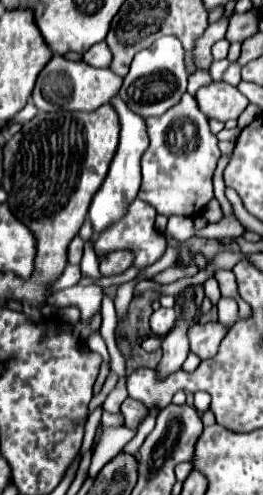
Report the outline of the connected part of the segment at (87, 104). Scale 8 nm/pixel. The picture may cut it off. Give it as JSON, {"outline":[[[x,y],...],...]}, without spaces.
{"outline":[[[53,56],[47,66],[41,70],[35,90],[33,90],[33,104],[43,112],[59,112],[59,110],[81,110],[93,112],[101,104],[107,104],[111,98],[119,94],[123,78],[115,76],[107,68],[93,68],[89,64],[73,62],[63,56]]]}

